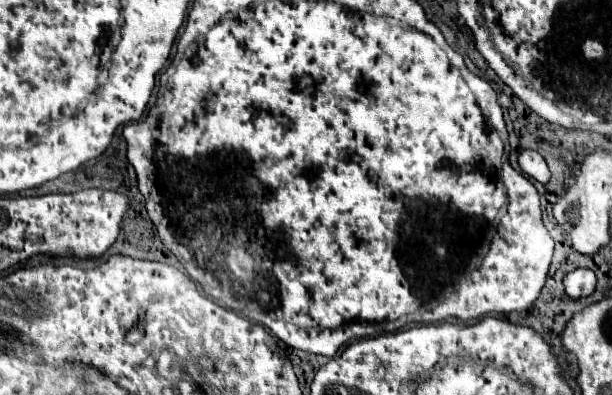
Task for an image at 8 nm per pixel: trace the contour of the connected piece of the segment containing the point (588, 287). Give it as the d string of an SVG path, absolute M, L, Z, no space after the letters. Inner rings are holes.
M574 269L574 271L566 273L564 287L572 299L588 297L596 289L596 275L590 269Z

